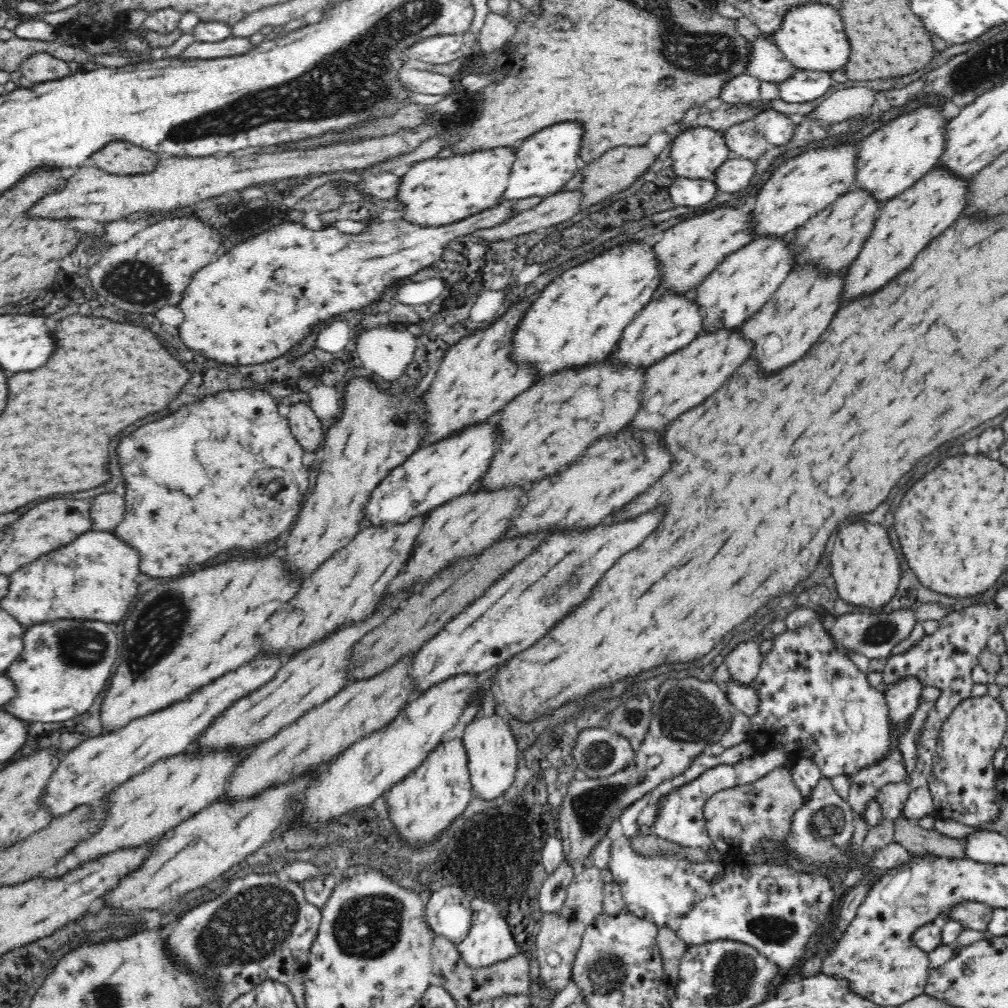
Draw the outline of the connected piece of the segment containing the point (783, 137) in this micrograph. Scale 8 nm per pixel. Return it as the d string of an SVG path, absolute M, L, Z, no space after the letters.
M781 108L760 111L752 119L756 129L772 146L782 147L794 137L795 118L786 115Z

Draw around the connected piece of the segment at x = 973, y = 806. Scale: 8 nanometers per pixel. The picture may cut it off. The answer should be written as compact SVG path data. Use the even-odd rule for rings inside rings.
M983 695L963 700L944 721L928 780L935 818L954 820L972 827L997 822L1001 808L996 791L998 772L992 765L992 757L1002 744L1006 717L1007 712L997 698Z

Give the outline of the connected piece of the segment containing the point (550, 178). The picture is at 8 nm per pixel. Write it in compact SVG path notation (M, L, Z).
M564 122L532 134L520 146L517 144L514 147L515 159L507 176L507 187L503 192L504 199L516 201L533 196L546 198L559 193L584 163L578 158L582 143L582 124Z

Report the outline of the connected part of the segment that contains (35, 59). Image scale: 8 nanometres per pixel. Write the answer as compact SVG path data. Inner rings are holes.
M37 52L26 58L19 67L19 71L30 83L34 84L61 80L71 74L66 61L47 52Z

